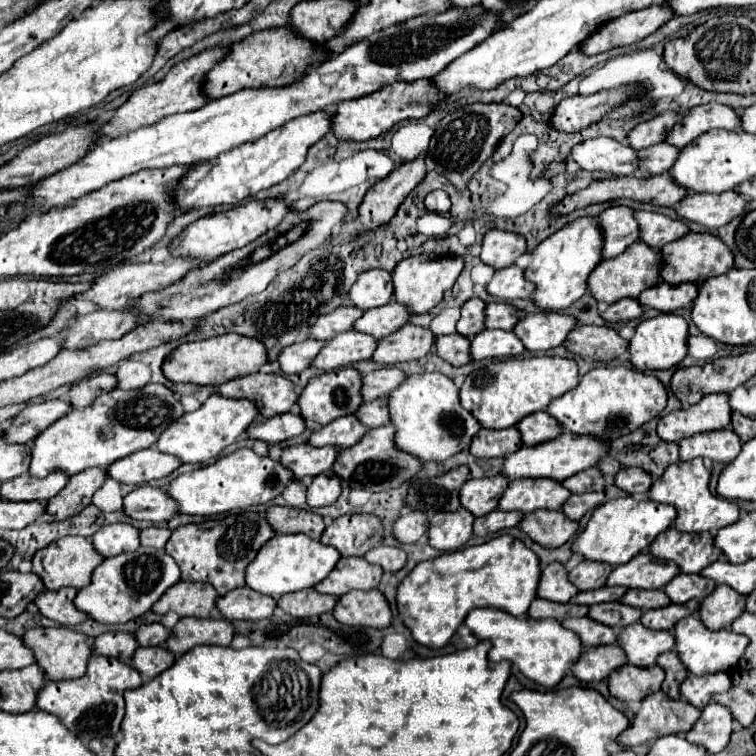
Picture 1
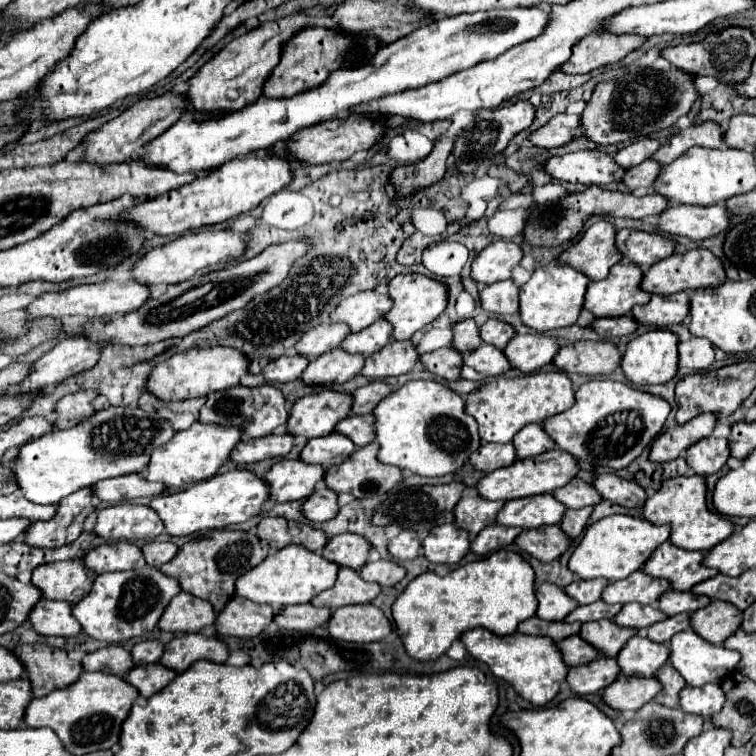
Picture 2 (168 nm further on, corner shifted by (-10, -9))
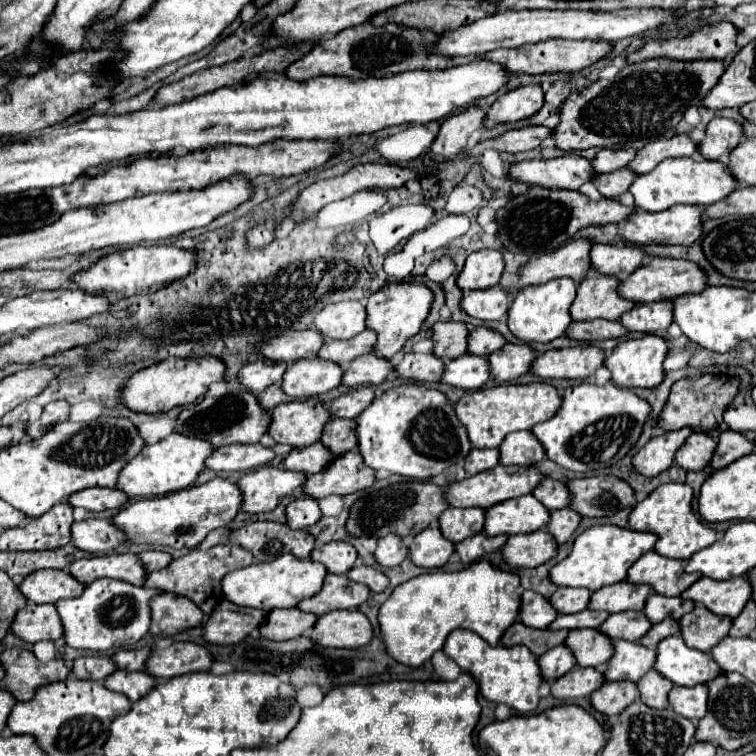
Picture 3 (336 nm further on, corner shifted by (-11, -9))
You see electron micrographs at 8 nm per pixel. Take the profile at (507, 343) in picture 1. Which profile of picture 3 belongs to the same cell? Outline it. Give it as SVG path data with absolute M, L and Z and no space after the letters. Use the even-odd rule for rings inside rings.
M466 353L446 363L442 381L460 389L480 389L490 379L488 359L486 357L472 357Z

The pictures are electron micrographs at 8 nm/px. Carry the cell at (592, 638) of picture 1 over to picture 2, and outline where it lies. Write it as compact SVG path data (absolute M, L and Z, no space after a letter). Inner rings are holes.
M579 635L567 637L567 639L559 641L559 643L557 643L557 649L559 649L559 653L563 655L563 661L565 661L569 667L585 665L587 661L593 661L595 657L599 657L599 653L597 653L589 643L585 643Z

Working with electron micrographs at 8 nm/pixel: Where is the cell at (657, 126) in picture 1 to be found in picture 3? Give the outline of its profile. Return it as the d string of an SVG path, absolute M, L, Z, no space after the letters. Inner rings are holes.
M600 149L592 165L596 173L612 173L616 169L628 167L632 157L636 157L636 149Z

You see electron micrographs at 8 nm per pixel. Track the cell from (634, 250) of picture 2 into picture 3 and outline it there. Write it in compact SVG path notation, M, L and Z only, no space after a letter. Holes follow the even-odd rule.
M596 243L590 255L592 255L592 269L600 271L602 275L616 275L620 279L630 277L630 273L634 273L648 259L648 253L642 247L630 243L624 245Z

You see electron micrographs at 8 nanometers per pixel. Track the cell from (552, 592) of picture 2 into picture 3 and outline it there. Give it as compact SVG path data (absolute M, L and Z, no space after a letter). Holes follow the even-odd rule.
M536 591L522 593L522 607L520 607L520 621L534 629L548 627L558 617L556 609L552 609L550 599L542 597Z

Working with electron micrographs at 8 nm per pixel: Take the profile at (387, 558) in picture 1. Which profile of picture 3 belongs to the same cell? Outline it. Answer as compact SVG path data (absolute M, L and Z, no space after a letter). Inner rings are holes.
M366 565L354 567L354 569L348 573L348 577L350 577L352 581L356 581L356 583L368 585L374 593L384 591L384 589L388 587L388 583L390 583L390 579L388 579L382 571L374 569L374 567L366 567Z

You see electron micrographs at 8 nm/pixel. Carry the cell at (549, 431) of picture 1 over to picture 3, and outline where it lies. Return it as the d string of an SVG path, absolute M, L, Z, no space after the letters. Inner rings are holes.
M532 431L510 433L500 445L502 465L534 465L544 457L544 447Z

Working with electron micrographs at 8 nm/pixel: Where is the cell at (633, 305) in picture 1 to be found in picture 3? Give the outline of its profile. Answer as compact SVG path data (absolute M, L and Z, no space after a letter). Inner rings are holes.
M594 319L594 321L582 321L582 323L570 323L566 335L570 339L578 341L602 341L602 339L620 339L628 331L618 321L608 319Z

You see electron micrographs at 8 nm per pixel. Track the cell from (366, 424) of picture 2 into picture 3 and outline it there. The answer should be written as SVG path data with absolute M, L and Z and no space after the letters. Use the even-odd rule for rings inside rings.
M330 419L322 431L320 441L334 453L334 457L358 449L358 445L356 445L356 421Z

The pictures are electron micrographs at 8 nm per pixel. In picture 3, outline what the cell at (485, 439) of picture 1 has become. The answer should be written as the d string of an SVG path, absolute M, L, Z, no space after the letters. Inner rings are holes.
M472 449L466 457L466 465L464 469L468 471L468 475L476 475L480 471L492 469L500 463L500 449Z

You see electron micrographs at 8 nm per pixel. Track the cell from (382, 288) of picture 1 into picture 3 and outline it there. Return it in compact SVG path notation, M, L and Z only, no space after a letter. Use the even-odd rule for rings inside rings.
M342 301L324 307L316 319L314 327L326 339L352 339L366 329L364 305L360 301Z

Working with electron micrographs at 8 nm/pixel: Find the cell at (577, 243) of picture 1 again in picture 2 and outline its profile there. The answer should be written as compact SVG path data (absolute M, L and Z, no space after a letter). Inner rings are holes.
M555 261L539 267L531 279L519 289L519 313L523 325L535 329L537 333L569 327L577 321L579 311L583 309L583 297L587 289L587 277L575 269L567 269L567 265L559 265Z

